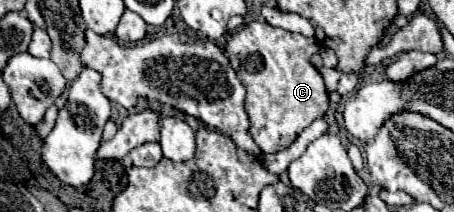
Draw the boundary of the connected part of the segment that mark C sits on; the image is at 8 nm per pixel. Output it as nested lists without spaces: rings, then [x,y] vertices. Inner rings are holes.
[[[257,20],[249,22],[247,26],[243,26],[241,30],[231,34],[231,38],[225,46],[225,56],[229,58],[229,64],[233,66],[233,70],[237,72],[237,76],[241,78],[241,82],[247,90],[245,112],[251,120],[249,134],[253,136],[255,144],[263,152],[285,150],[287,146],[291,146],[295,142],[295,138],[313,120],[325,116],[325,112],[329,108],[327,90],[325,90],[325,84],[323,84],[323,78],[321,78],[319,70],[311,64],[311,56],[319,50],[321,50],[321,46],[315,38],[305,38],[301,34],[293,34],[293,32],[283,30],[283,28],[275,28],[267,22],[257,22]]]

